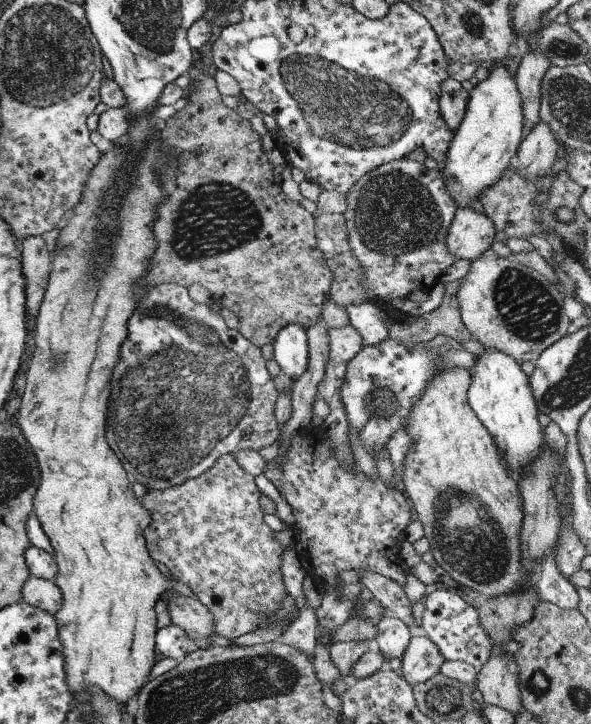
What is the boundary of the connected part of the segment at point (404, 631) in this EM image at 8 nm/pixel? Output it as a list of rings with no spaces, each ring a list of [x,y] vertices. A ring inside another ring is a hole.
[[[387,614],[377,624],[377,636],[373,645],[388,662],[401,658],[411,638],[409,626],[400,618]]]

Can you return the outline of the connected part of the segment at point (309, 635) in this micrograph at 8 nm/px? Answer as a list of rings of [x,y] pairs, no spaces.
[[[304,602],[304,606],[299,608],[300,615],[291,623],[278,638],[282,644],[288,644],[292,648],[306,652],[310,658],[314,658],[314,648],[318,637],[317,616],[314,608]]]

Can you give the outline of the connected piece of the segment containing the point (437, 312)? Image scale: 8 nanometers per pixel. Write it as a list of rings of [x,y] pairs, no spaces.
[[[446,292],[442,298],[442,304],[422,317],[414,318],[414,322],[394,322],[384,314],[388,322],[388,336],[392,340],[398,340],[406,346],[426,344],[438,336],[444,334],[458,343],[469,341],[470,332],[466,328],[458,308],[456,294]]]

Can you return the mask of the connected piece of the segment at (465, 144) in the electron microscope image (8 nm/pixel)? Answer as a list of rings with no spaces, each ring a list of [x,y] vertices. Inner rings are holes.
[[[514,52],[500,62],[494,62],[485,80],[474,81],[464,118],[450,142],[441,174],[457,208],[468,207],[472,200],[478,199],[484,188],[496,184],[502,178],[502,172],[514,163],[523,139],[522,96],[516,86],[516,72],[508,70],[511,58],[515,58]]]

